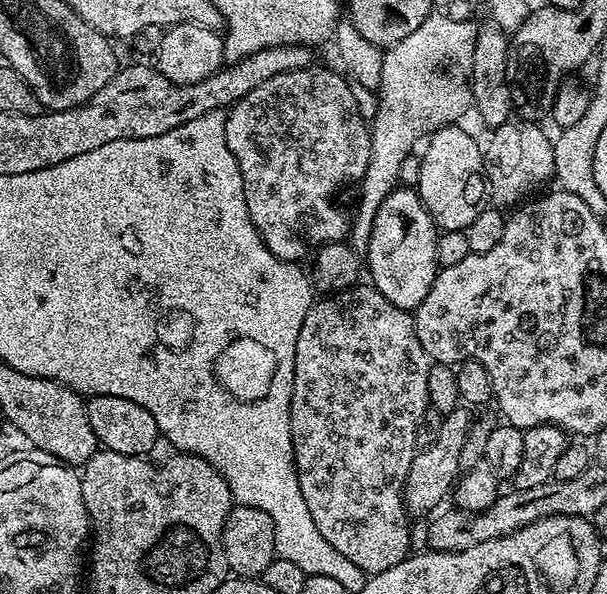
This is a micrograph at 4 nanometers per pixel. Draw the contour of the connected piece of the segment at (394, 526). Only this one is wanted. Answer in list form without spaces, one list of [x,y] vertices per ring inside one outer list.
[[[362,287],[344,288],[341,292],[315,299],[314,305],[310,307],[300,326],[300,338],[296,338],[294,359],[294,393],[290,399],[290,433],[294,447],[294,468],[298,472],[300,482],[300,494],[304,494],[304,503],[312,514],[312,522],[316,522],[320,534],[324,534],[325,540],[331,546],[336,546],[336,550],[340,550],[340,554],[344,554],[348,562],[360,566],[360,570],[365,572],[367,577],[371,577],[389,570],[391,566],[396,566],[396,562],[406,559],[412,552],[410,548],[412,520],[406,511],[404,489],[408,470],[412,466],[416,451],[416,426],[420,426],[426,409],[430,407],[428,370],[432,361],[424,346],[420,346],[420,338],[416,338],[413,315],[407,309],[388,302],[388,298],[384,298],[384,294],[380,294],[378,288]]]

